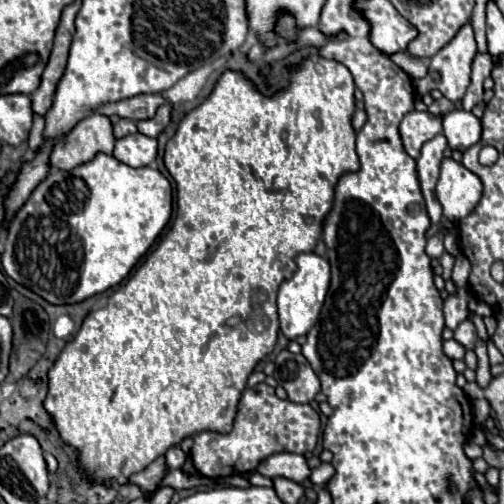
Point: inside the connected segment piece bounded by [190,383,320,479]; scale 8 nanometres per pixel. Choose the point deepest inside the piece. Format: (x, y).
(265, 425)

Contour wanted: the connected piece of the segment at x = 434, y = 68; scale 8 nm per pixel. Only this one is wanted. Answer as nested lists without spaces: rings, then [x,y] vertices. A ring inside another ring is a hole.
[[[468,21],[466,25],[462,25],[462,29],[456,33],[456,37],[430,59],[428,73],[426,73],[426,77],[414,81],[414,91],[418,93],[418,97],[424,97],[432,89],[438,89],[450,101],[460,101],[466,93],[466,87],[470,85],[470,65],[472,65],[474,57],[476,57],[476,39],[474,39],[472,23]]]

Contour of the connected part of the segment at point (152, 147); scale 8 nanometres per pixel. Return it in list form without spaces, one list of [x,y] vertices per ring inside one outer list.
[[[142,133],[118,139],[114,147],[114,157],[128,167],[146,167],[156,159],[156,139]]]

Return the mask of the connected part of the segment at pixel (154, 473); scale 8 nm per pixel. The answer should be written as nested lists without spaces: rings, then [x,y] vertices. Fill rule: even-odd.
[[[160,457],[158,461],[154,461],[154,465],[148,465],[142,473],[136,473],[134,477],[130,477],[130,483],[138,485],[142,491],[154,491],[156,485],[160,483],[160,479],[168,473],[164,457]]]

